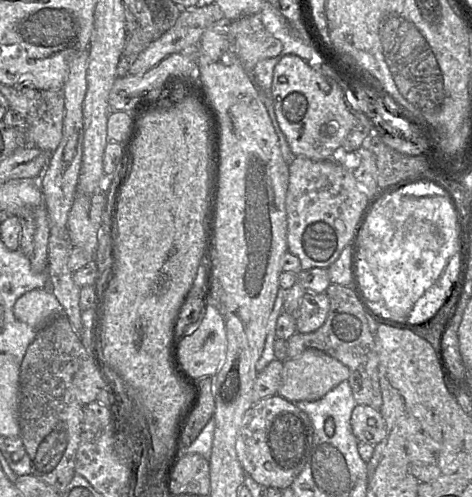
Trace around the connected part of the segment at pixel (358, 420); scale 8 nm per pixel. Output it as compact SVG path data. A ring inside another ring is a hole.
M356 405L350 419L351 429L359 443L373 446L386 436L386 423L381 413L367 405Z

